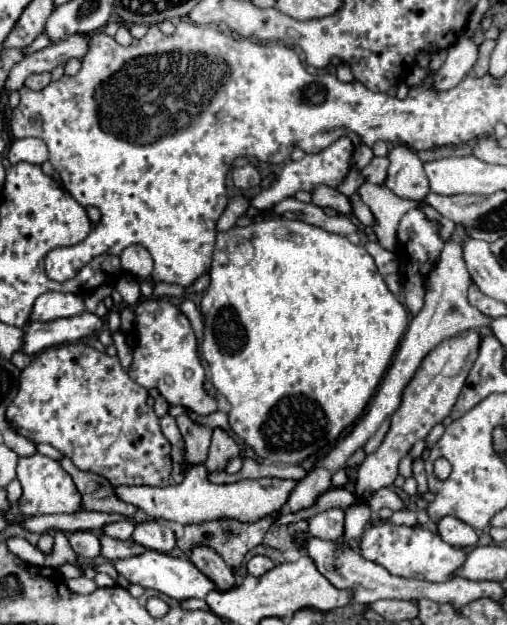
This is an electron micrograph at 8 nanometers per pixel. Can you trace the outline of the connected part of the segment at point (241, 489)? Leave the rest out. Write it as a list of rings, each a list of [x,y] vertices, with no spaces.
[[[204,465],[192,467],[180,483],[172,483],[168,487],[118,487],[116,493],[122,501],[140,507],[150,519],[164,519],[176,521],[182,525],[188,523],[202,523],[212,519],[238,519],[238,521],[258,521],[264,515],[278,513],[284,503],[288,501],[290,491],[294,489],[296,481],[284,479],[242,479],[230,485],[216,485],[208,479],[208,469]]]

